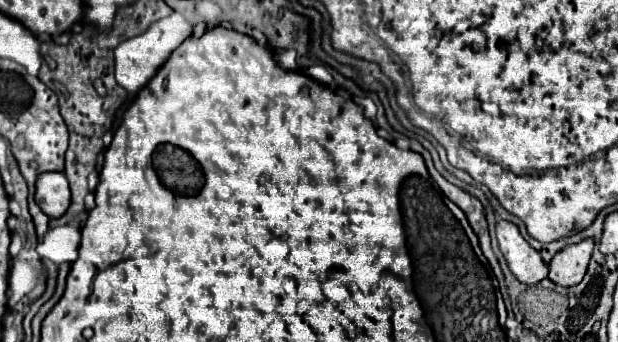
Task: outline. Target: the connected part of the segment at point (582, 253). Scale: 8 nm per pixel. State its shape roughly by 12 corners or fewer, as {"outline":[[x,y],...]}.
{"outline":[[593,240],[563,248],[549,264],[549,280],[565,288],[587,272]]}

